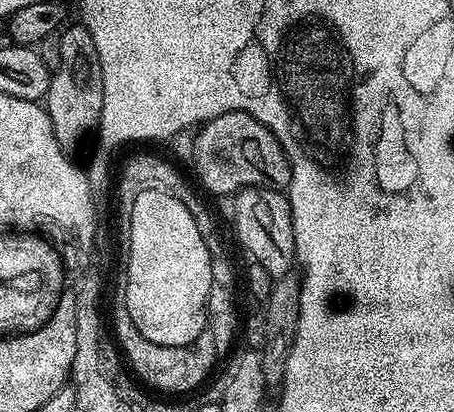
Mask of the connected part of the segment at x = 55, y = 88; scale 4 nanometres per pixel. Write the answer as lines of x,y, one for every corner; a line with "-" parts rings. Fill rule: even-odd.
67,25
58,32
58,36
61,53
47,90
45,106
61,149
66,155
75,157
86,145
87,138
96,134
103,108
103,74
93,37
87,27

